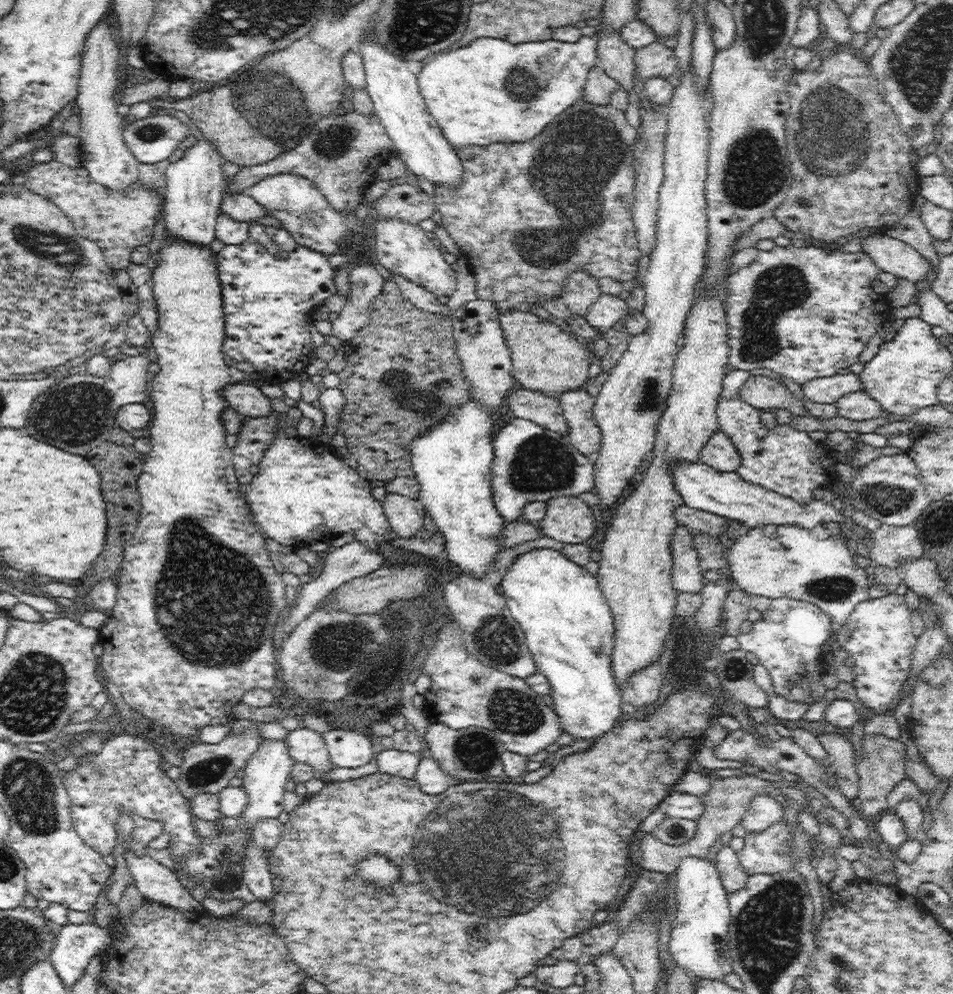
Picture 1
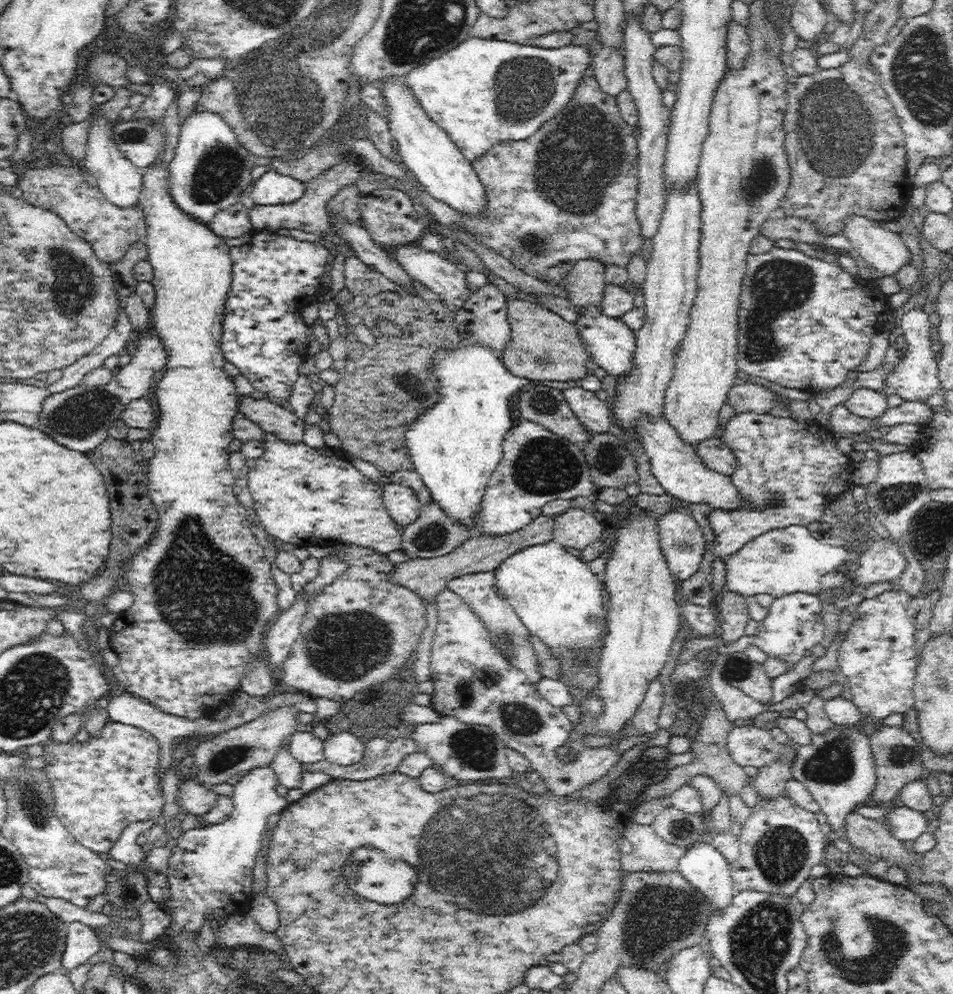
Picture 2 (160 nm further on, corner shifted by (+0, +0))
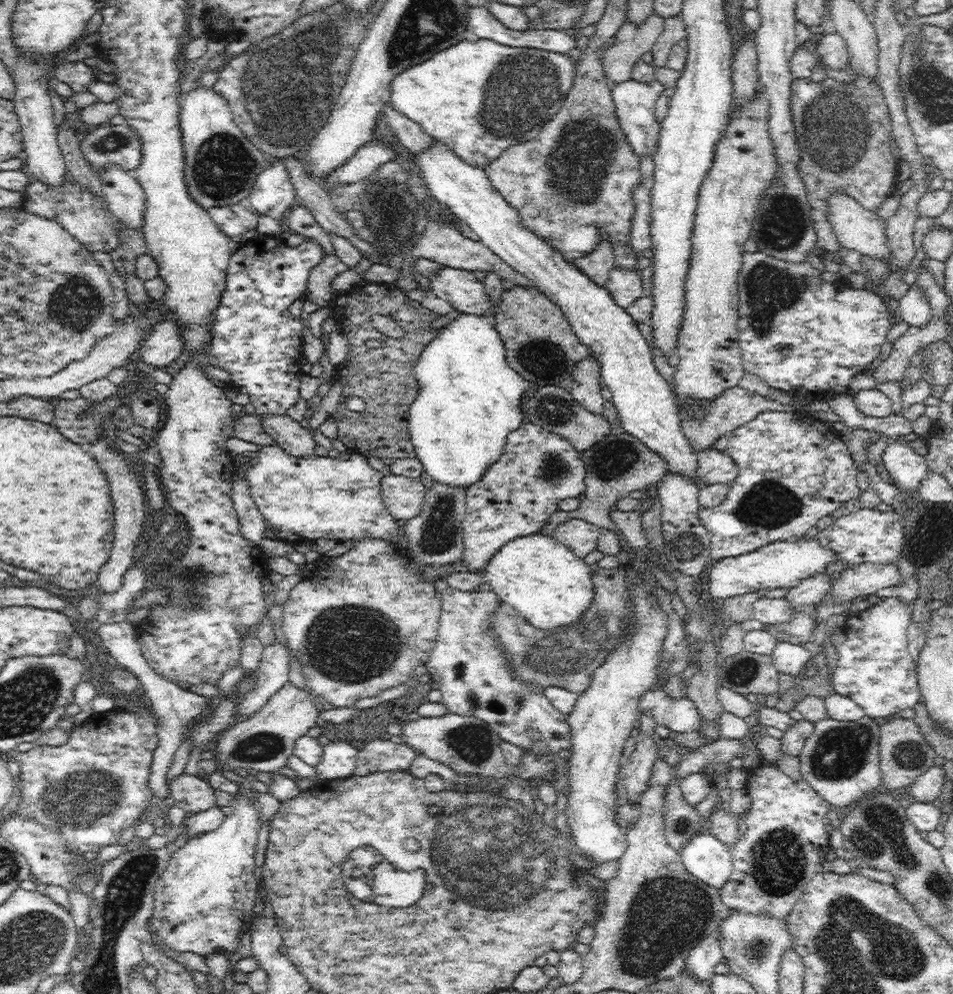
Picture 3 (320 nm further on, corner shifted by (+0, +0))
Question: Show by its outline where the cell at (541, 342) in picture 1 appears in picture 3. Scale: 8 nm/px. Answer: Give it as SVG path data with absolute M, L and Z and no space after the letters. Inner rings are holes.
M514 285L512 289L504 290L495 308L494 317L495 328L506 349L506 362L534 387L558 385L562 380L571 376L579 360L591 356L590 349L579 341L562 309L537 287Z

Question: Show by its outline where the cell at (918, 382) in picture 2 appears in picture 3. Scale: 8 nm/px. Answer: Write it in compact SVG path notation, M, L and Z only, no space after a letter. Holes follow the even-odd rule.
M914 284L910 285L906 294L899 299L899 312L910 327L926 326L934 316L928 297L922 289L914 287Z

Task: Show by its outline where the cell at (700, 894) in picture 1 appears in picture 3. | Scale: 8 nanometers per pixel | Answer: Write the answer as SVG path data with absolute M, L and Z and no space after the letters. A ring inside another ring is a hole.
M712 832L698 833L679 853L691 876L718 890L732 874L733 864L728 846L714 837Z

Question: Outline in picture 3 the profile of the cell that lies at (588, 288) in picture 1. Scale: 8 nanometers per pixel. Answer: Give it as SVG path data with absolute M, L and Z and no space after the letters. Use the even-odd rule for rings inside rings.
M602 237L598 246L582 258L575 258L574 265L590 277L596 285L605 286L610 271L614 268L614 250L608 237Z

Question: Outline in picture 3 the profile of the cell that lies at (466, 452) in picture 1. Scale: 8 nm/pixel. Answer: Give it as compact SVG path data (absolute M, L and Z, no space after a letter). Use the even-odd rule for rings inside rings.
M460 313L426 345L414 367L418 392L409 408L408 432L432 480L468 488L503 453L509 432L525 421L520 398L530 386L506 362L492 315Z

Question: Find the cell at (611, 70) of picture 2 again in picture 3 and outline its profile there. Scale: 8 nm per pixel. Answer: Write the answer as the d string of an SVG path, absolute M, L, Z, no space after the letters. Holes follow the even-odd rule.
M653 10L641 25L626 21L619 28L614 44L605 50L601 60L603 72L611 86L631 79L634 66L656 45L664 25L665 19Z

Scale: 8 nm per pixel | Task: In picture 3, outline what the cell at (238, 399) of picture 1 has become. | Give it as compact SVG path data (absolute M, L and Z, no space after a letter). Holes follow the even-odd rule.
M264 414L260 416L264 431L292 456L312 456L315 454L316 442L312 439L312 431L302 427L302 423L284 414Z

